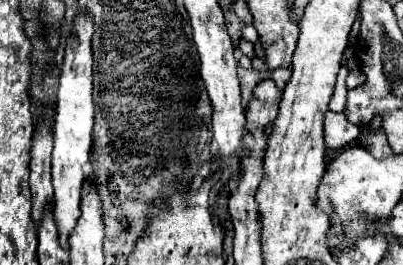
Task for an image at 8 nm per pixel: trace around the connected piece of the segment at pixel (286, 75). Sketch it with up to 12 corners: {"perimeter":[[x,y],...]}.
{"perimeter":[[291,66],[279,67],[273,71],[271,78],[277,87],[283,90],[291,77]]}

